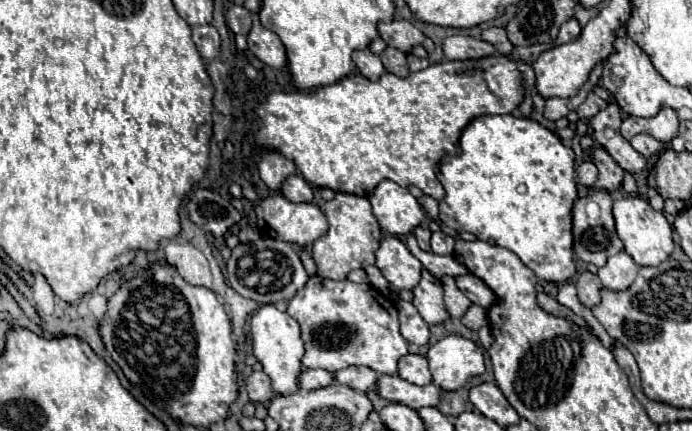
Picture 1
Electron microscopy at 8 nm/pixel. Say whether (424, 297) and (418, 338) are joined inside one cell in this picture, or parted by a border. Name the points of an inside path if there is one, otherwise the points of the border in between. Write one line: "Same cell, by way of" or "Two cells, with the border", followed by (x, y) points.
Two cells, with the border (412, 302), (413, 306), (423, 317), (423, 320), (430, 325)

